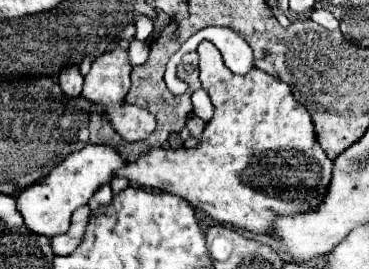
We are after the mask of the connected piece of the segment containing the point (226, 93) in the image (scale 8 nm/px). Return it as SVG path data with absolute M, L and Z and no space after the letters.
M203 41L197 53L201 85L215 105L215 115L207 123L201 141L191 149L151 149L135 163L119 169L117 175L141 187L153 187L171 195L179 195L217 223L229 223L251 233L267 235L275 215L293 215L299 211L307 211L323 199L331 181L333 161L317 143L313 119L307 107L293 99L293 91L287 83L271 77L257 67L253 67L249 75L233 75L225 67L217 47L209 41Z

